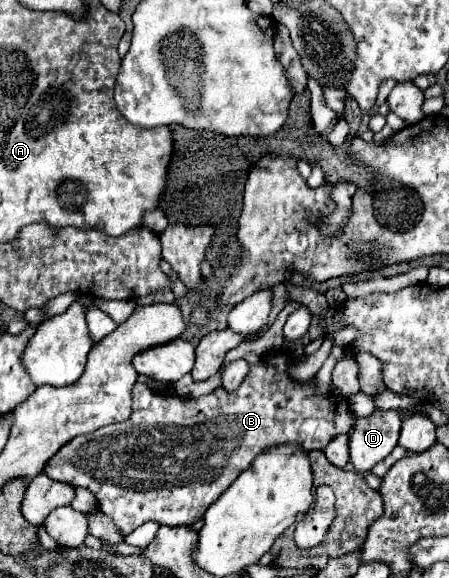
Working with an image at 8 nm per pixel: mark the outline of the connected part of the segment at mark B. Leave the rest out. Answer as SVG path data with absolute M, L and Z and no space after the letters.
M278 350L264 356L260 364L250 364L246 378L234 392L216 388L200 398L158 394L150 390L148 384L136 382L132 388L132 416L126 422L74 436L46 462L44 472L52 480L94 492L98 508L108 514L124 534L134 532L146 522L190 526L198 522L208 506L268 448L300 444L304 450L322 450L334 436L350 430L350 420L354 418L348 402L334 394L320 394L314 380L294 380L288 374L290 362L292 354Z

